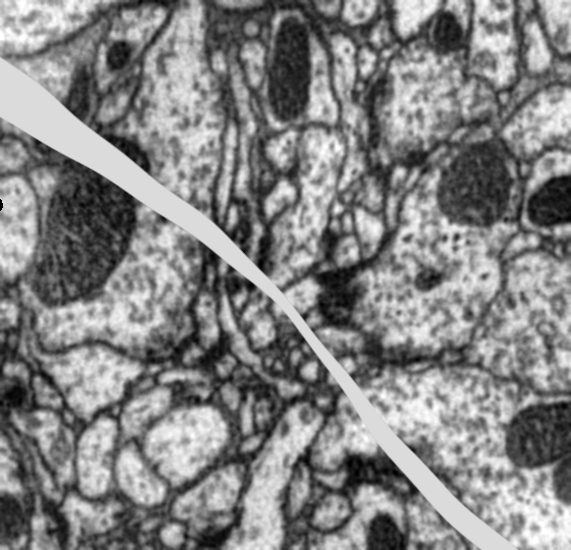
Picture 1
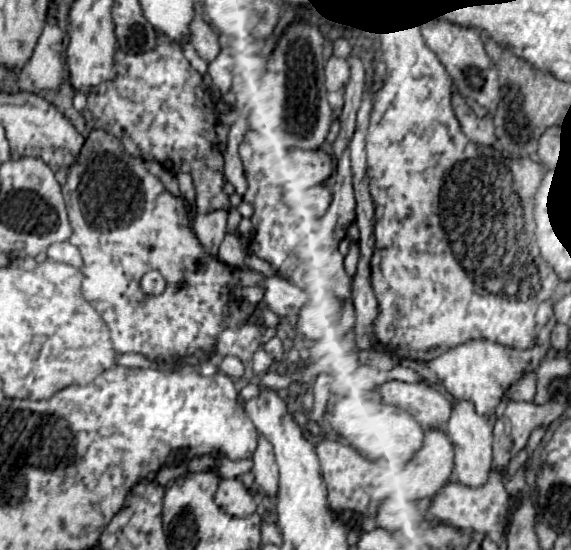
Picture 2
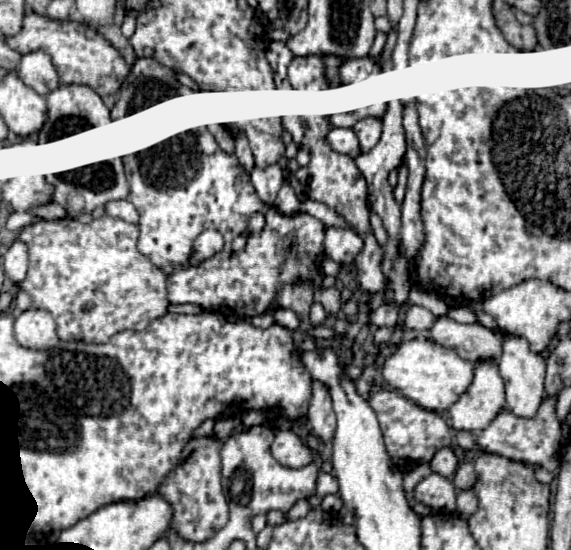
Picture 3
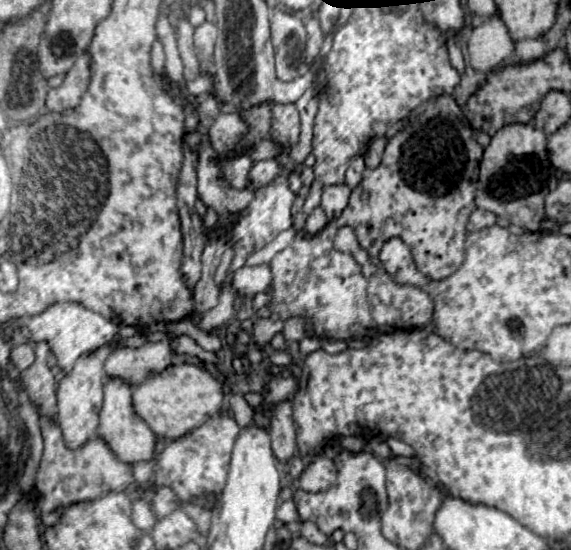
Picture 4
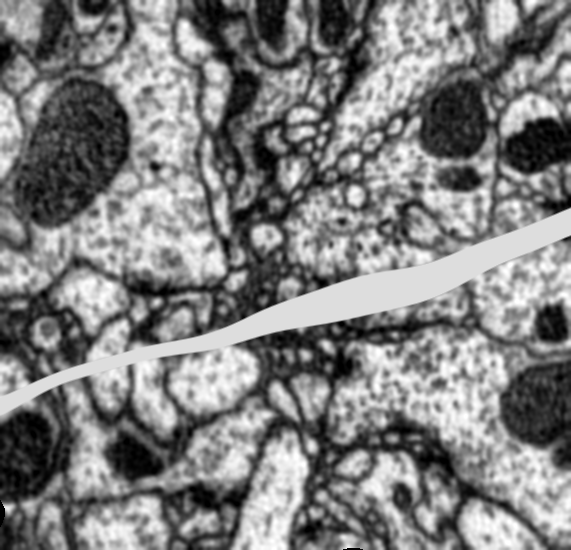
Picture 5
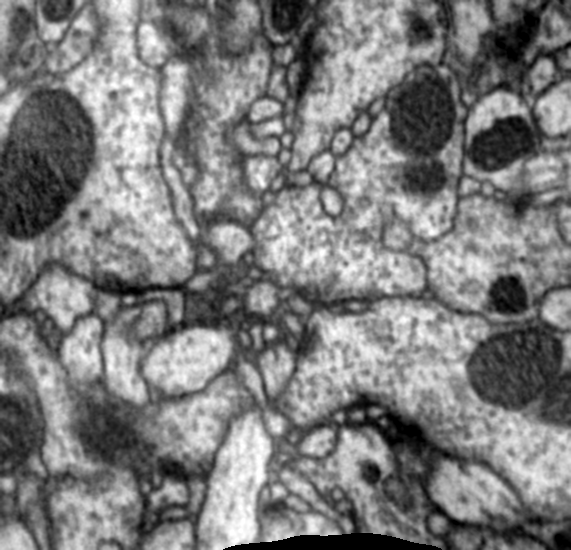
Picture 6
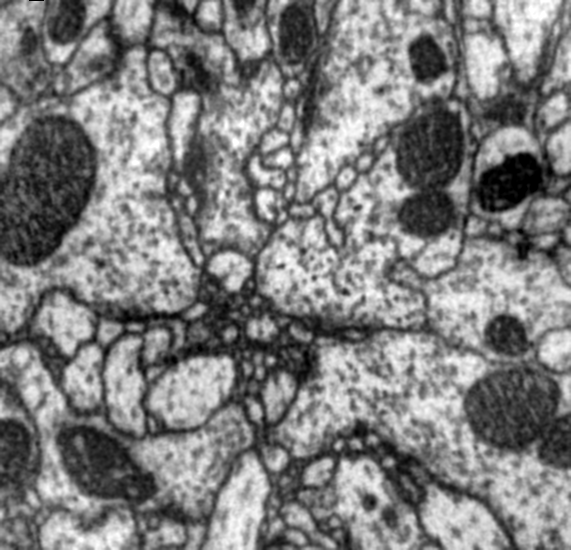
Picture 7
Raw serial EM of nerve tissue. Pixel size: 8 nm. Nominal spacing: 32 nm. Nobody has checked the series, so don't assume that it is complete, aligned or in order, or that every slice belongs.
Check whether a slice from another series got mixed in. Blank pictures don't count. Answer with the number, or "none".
none

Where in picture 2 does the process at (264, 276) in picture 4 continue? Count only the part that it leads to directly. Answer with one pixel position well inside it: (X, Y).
(281, 297)

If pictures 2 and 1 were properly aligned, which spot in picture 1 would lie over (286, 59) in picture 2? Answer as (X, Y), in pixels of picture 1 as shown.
(306, 34)

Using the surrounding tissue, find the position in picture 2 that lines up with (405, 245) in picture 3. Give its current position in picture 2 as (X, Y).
(355, 313)

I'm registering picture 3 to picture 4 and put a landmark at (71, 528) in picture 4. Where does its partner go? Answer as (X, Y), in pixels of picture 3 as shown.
(527, 485)

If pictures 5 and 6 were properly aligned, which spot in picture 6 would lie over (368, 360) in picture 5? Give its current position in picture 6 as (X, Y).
(330, 333)

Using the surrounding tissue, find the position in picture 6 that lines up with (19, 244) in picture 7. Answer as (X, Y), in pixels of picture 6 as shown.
(18, 215)

